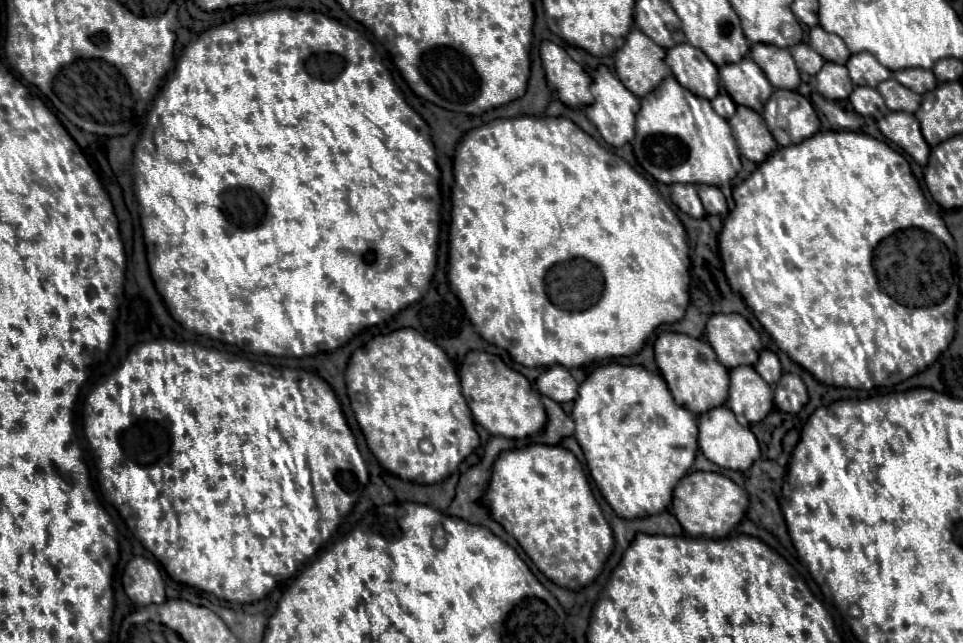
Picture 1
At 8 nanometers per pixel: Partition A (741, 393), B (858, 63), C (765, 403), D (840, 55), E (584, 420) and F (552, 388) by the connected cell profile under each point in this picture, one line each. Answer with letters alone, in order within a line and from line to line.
A C
B
D
E
F

